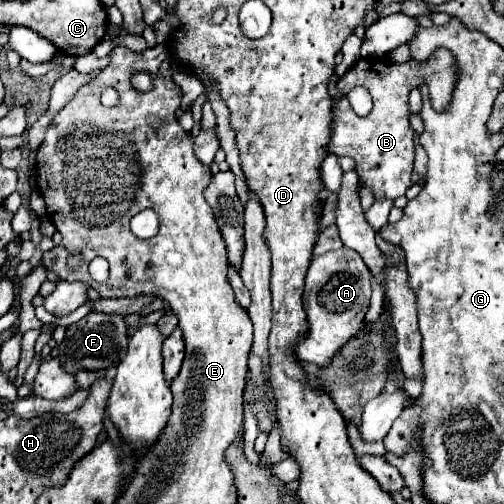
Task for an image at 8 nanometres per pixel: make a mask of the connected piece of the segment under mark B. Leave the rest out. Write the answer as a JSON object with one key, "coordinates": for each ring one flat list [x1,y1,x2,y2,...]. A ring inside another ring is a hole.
{"coordinates":[[434,52,428,62,406,62,406,64,374,64,368,70,362,68,362,60,358,60,346,76,338,82,338,90,342,94,350,92,356,86,362,86,370,92,374,100,374,108,368,116,356,116,350,102,346,98,334,104,334,126,330,152,336,156,350,156,356,162,356,172,360,176,360,184,374,190,376,198,398,198,404,196,412,186,410,174,414,164,414,130,408,122,408,94,412,88,418,88,420,82,426,82,429,88,430,101,436,112,448,110,452,102,452,92,458,82,458,66,452,52]]}

